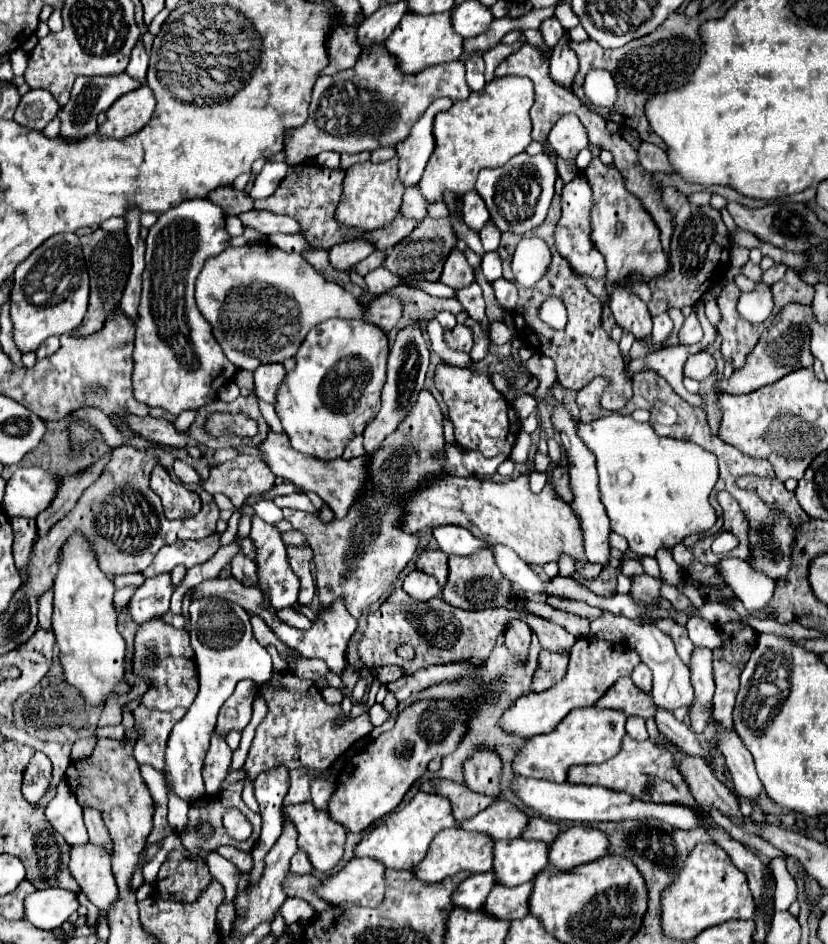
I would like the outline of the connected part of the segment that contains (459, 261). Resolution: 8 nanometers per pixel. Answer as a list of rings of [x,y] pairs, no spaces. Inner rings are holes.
[[[454,250],[452,256],[448,256],[446,264],[444,264],[444,270],[442,270],[442,276],[440,276],[440,282],[450,286],[450,288],[466,288],[474,282],[474,270],[472,266],[466,262],[464,254]]]

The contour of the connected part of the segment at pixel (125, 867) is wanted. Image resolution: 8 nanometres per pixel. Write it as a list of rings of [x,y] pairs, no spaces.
[[[136,730],[128,732],[128,742],[112,742],[110,738],[100,738],[90,758],[72,762],[66,770],[66,782],[78,804],[82,808],[96,808],[110,832],[110,838],[114,842],[114,872],[134,872],[138,856],[152,830],[152,796],[140,776],[140,764],[132,756],[134,742]]]

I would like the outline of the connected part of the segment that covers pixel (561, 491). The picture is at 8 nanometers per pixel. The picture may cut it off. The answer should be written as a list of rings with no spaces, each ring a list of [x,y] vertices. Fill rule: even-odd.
[[[558,466],[552,470],[552,478],[550,478],[550,484],[556,492],[556,496],[570,504],[572,502],[572,490],[568,490],[568,468],[566,466]]]

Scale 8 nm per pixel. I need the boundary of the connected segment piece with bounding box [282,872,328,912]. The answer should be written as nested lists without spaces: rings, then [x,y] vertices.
[[[288,872],[288,876],[284,878],[284,882],[282,882],[282,888],[284,888],[284,892],[286,892],[286,896],[288,898],[302,898],[302,900],[306,900],[314,910],[322,910],[322,908],[326,908],[328,906],[328,902],[324,902],[324,900],[320,900],[314,892],[312,892],[312,888],[316,888],[320,884],[320,880],[316,880],[312,874],[292,874],[292,872]]]

